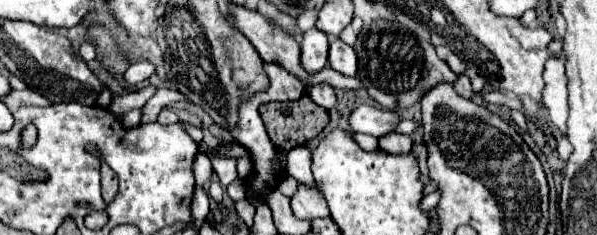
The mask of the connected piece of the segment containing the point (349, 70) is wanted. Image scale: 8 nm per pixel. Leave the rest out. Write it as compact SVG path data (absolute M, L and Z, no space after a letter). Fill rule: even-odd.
M339 38L329 44L327 64L333 70L337 70L337 72L341 72L345 76L355 76L355 72L357 72L357 56L355 56L353 48L347 46L345 42L341 42Z

